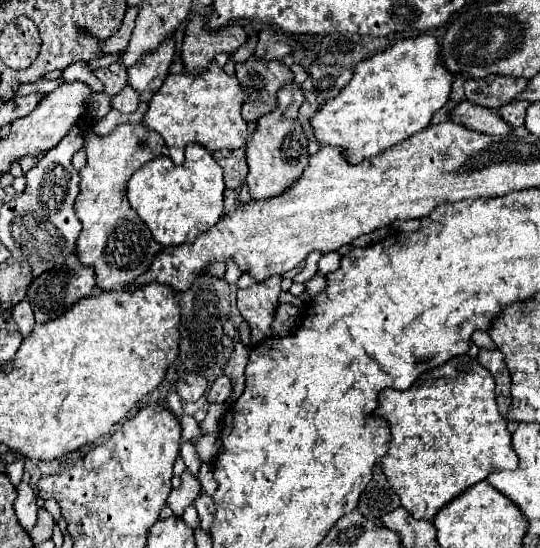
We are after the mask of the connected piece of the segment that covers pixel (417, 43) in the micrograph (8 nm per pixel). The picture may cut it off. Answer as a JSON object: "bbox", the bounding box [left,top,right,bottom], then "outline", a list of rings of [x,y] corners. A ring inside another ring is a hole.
{"bbox":[310,36,454,164],"outline":[[[434,36],[406,38],[360,62],[340,94],[316,110],[310,126],[322,146],[342,148],[350,164],[360,164],[364,158],[380,154],[380,150],[424,130],[430,118],[448,102],[452,80],[454,74],[446,74],[446,68],[438,60]]]}

